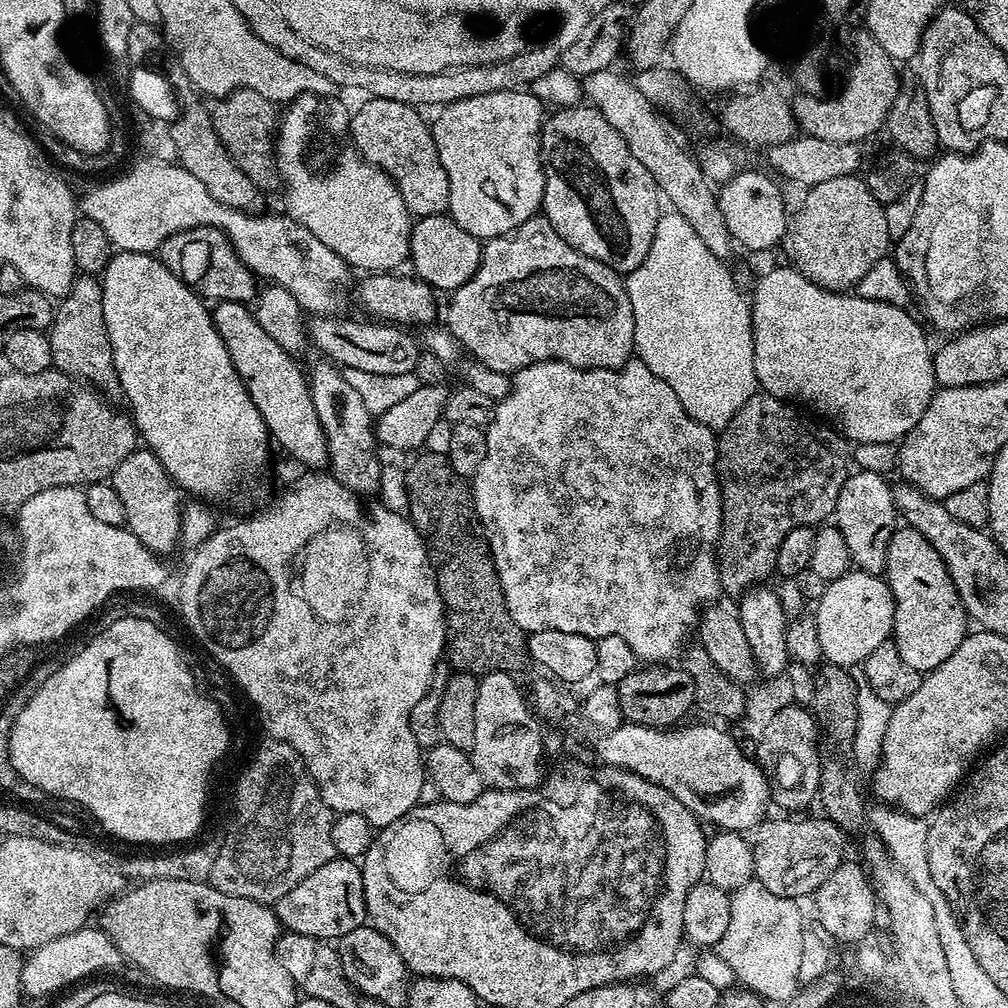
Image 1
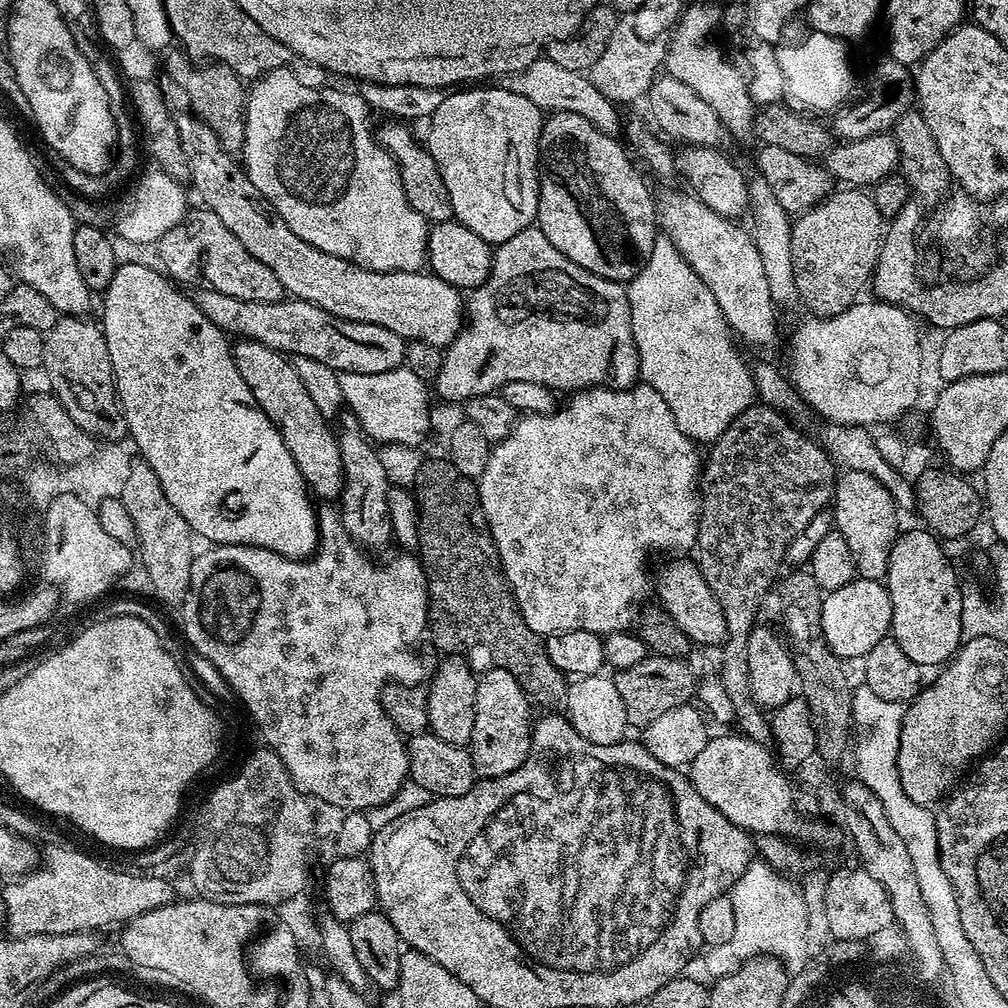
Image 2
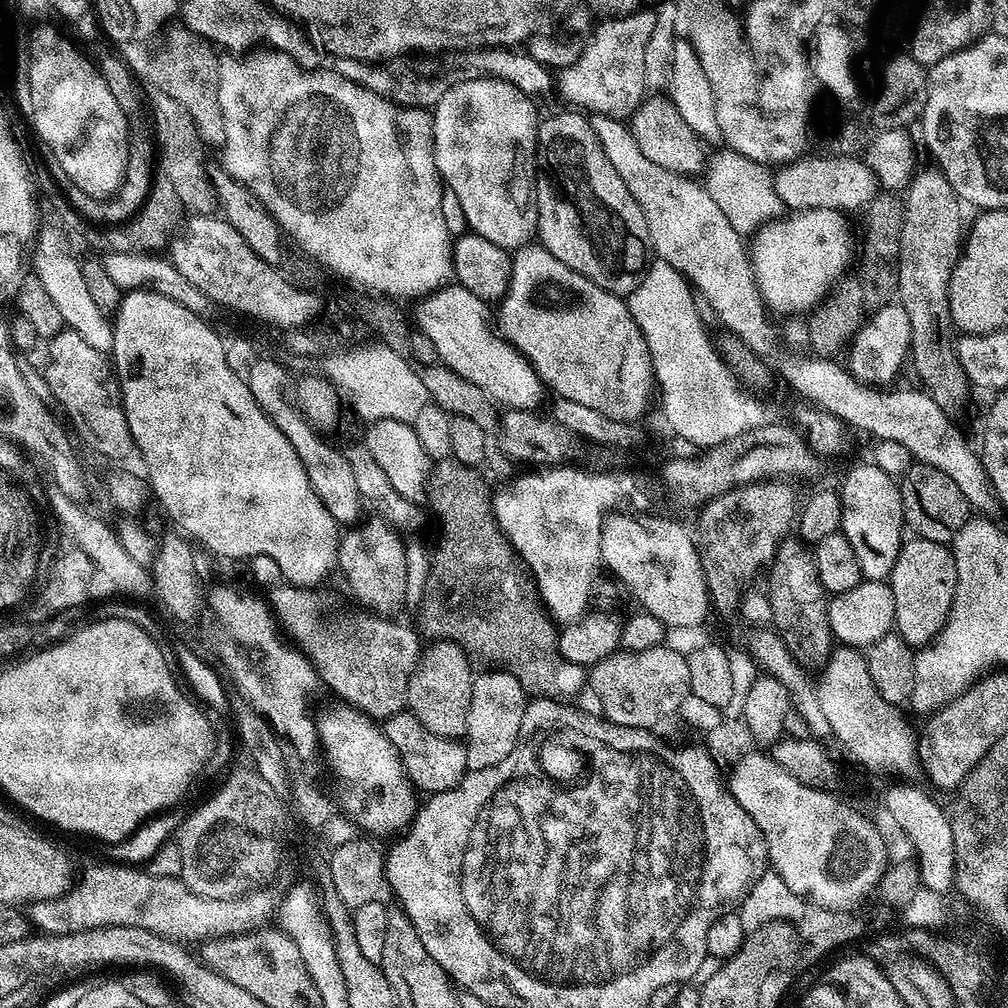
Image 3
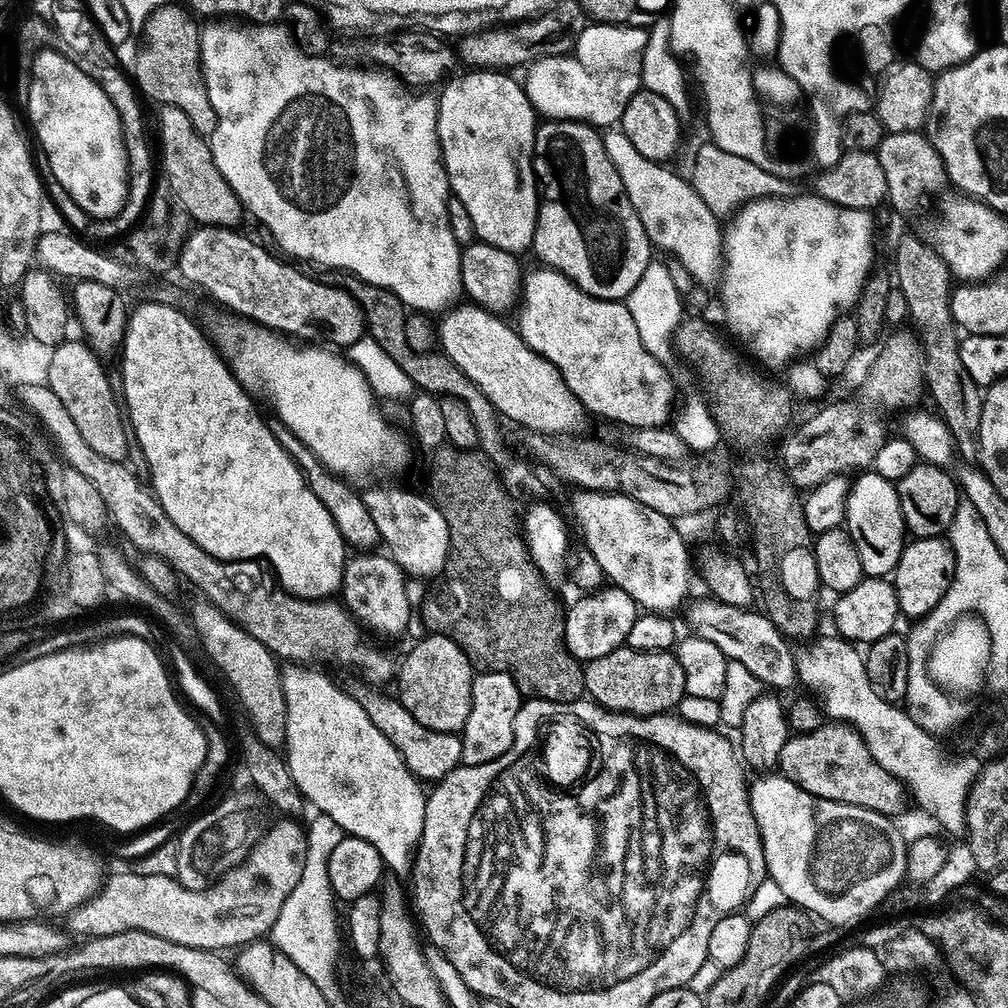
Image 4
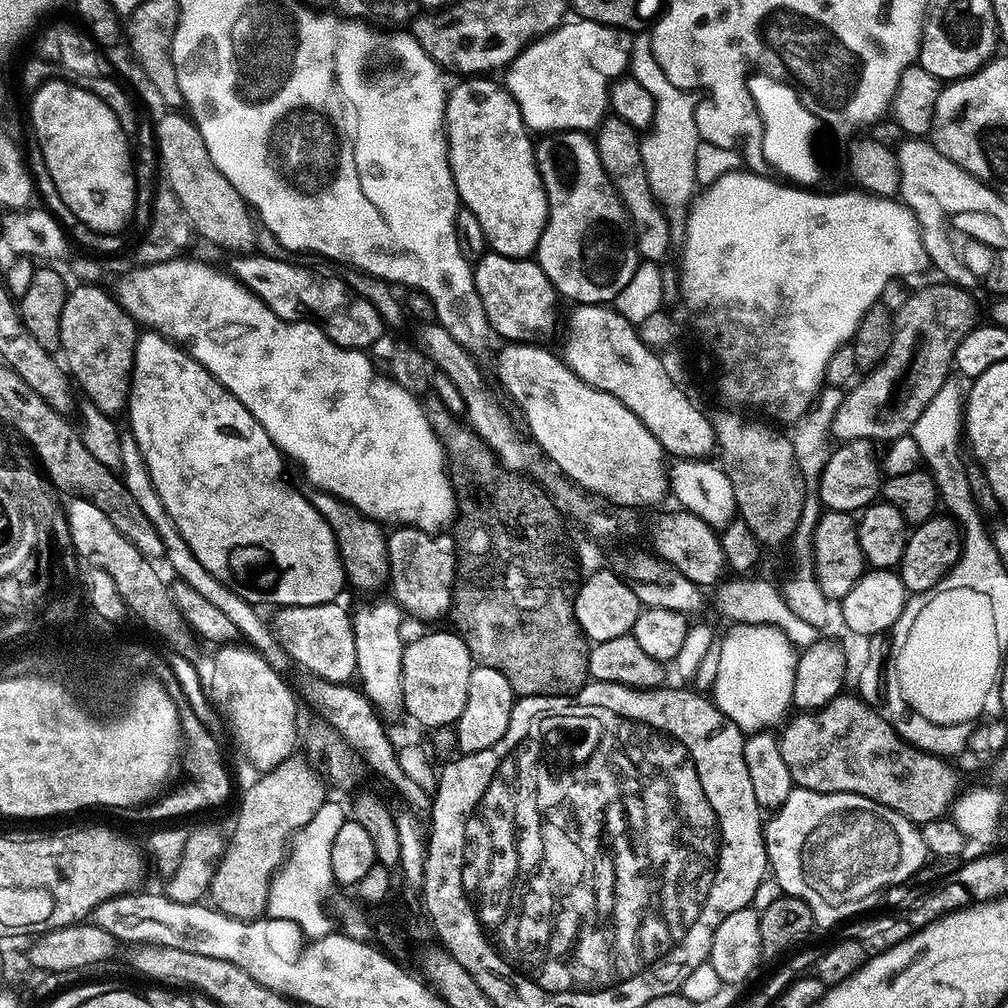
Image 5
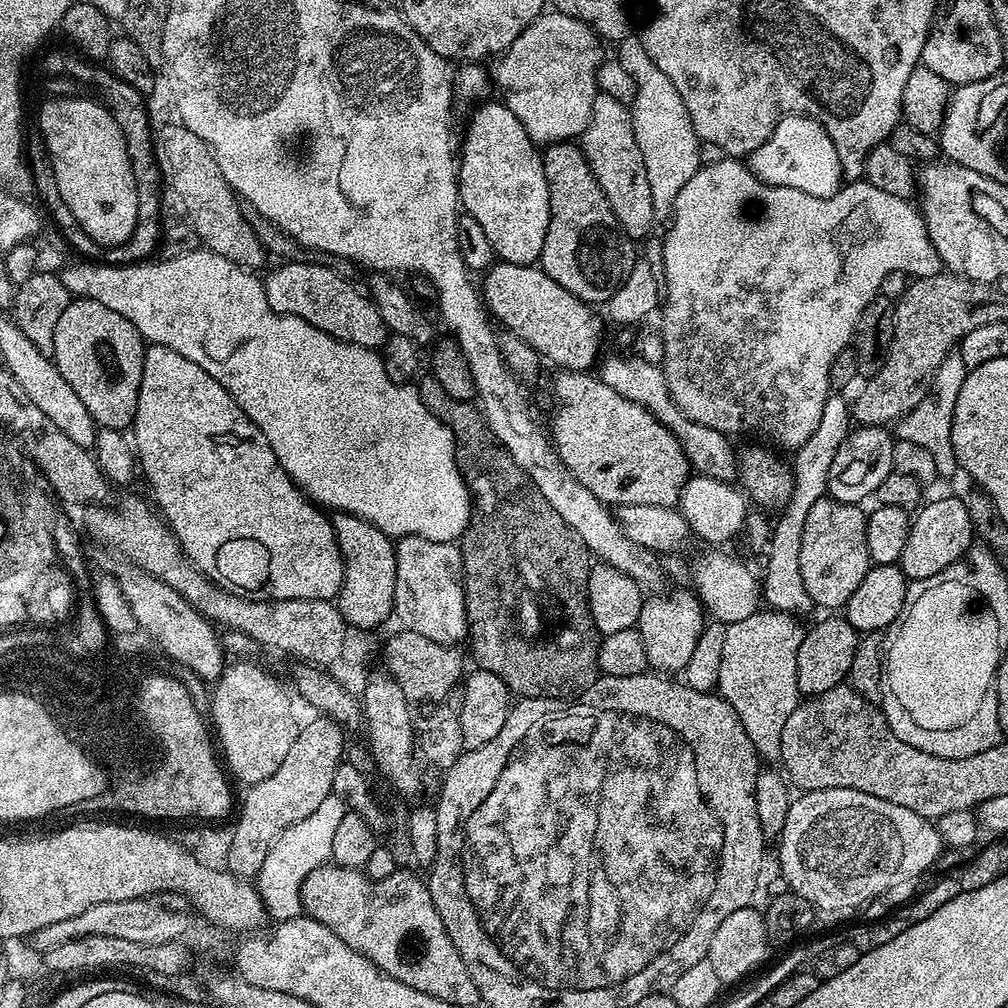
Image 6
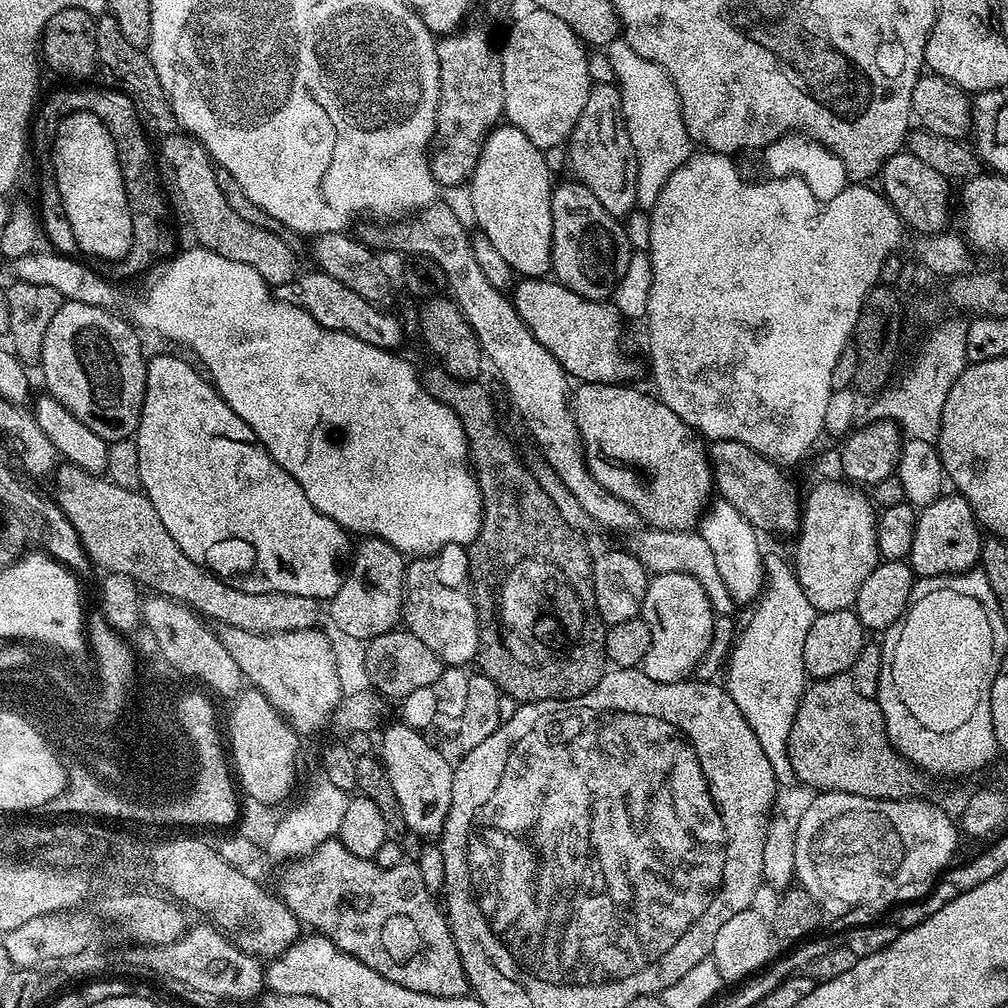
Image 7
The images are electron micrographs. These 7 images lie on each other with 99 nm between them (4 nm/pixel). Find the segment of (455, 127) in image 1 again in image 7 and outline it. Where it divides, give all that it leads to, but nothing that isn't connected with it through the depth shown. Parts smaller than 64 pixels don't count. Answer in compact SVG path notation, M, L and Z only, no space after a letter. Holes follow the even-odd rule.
M504 122L493 128L488 137L485 138L480 157L470 177L470 185L472 184L472 216L476 219L477 226L480 227L477 229L483 236L490 238L494 250L498 250L498 254L502 254L502 258L506 258L506 262L510 262L513 273L524 278L547 277L552 267L552 198L548 194L548 180L544 180L544 173L549 170L550 164L544 161L544 156L545 153L522 130L516 128L512 123Z

